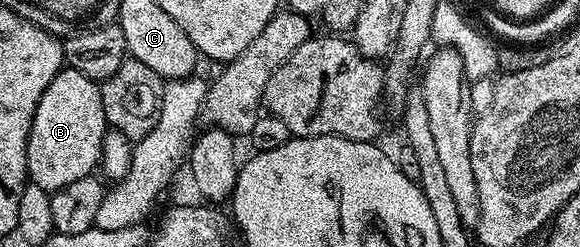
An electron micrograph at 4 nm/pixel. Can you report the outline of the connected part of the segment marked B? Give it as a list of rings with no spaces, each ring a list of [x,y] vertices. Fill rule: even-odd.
[[[63,67],[54,76],[52,83],[48,83],[44,95],[40,95],[40,103],[34,112],[26,144],[27,178],[51,194],[58,189],[68,187],[68,183],[76,183],[76,179],[91,176],[99,168],[102,159],[102,144],[107,131],[108,126],[99,82],[88,79],[88,75],[80,75],[80,71]]]

